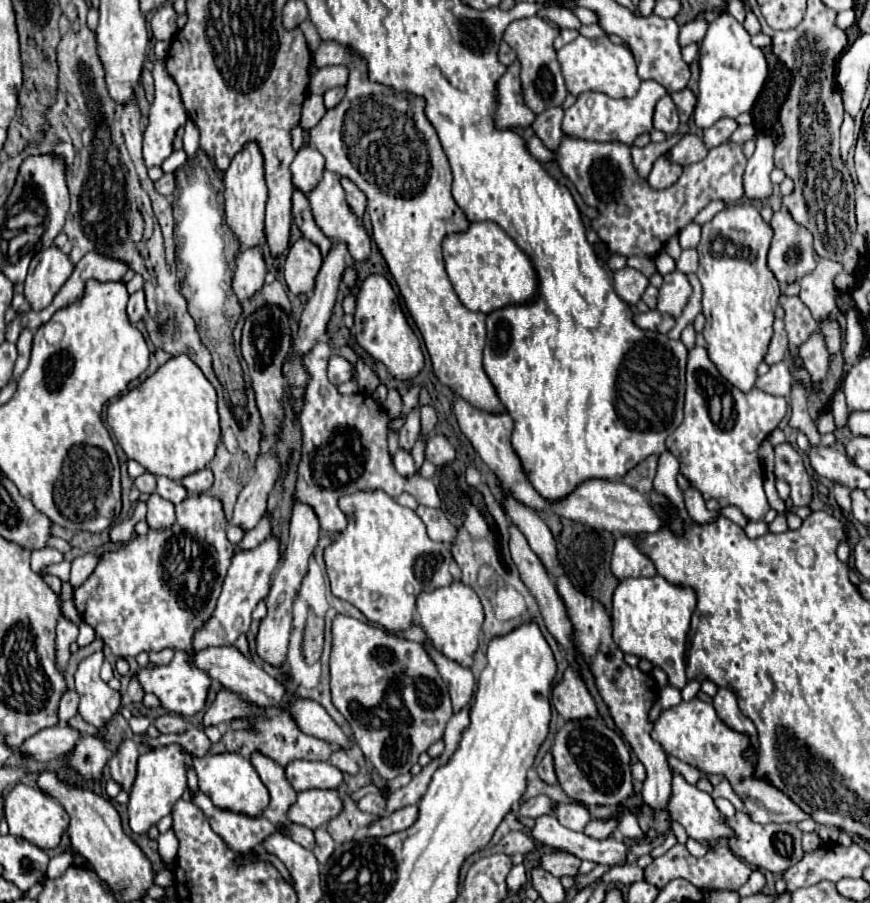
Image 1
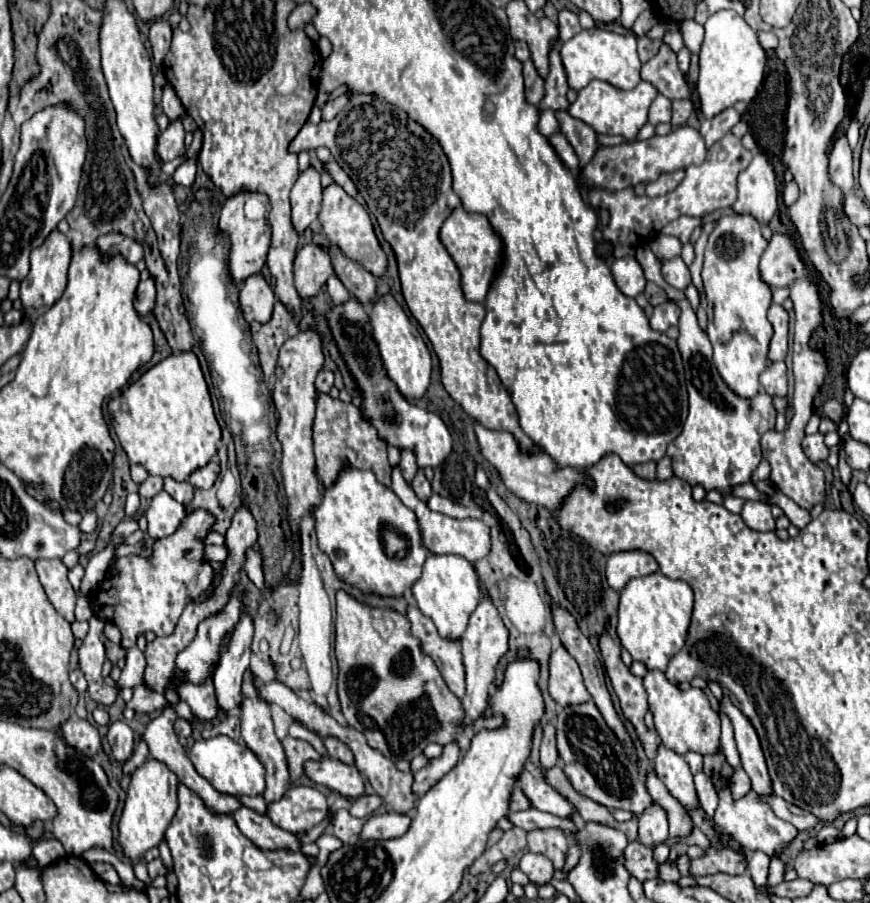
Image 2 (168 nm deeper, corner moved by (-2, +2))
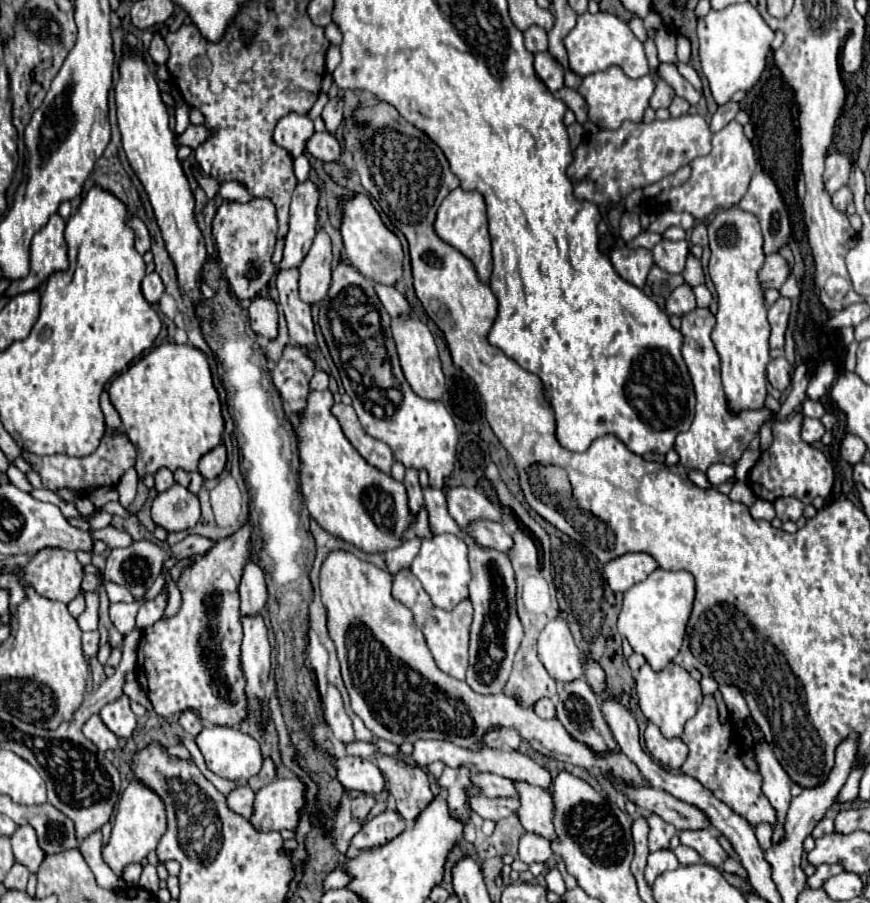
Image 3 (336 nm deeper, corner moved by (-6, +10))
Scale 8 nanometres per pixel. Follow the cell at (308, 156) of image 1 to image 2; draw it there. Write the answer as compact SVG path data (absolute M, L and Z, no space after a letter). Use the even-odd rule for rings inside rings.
M310 167L304 173L300 173L290 193L292 225L298 235L302 235L308 227L314 225L320 211L320 199L322 199L320 173Z

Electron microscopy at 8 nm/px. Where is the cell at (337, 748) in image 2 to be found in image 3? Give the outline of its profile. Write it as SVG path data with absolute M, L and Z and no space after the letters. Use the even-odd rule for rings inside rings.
M328 687L328 699L326 699L326 707L324 707L324 721L328 723L332 735L336 739L340 739L342 743L352 743L354 741L354 729L352 729L352 721L344 711L342 705L342 697L338 693L336 687Z

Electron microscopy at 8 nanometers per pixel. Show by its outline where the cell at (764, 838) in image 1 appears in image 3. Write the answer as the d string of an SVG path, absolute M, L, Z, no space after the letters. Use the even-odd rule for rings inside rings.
M712 695L704 697L702 707L686 723L684 733L680 735L680 739L690 749L688 759L682 767L682 773L698 779L706 789L710 789L736 815L744 817L752 827L756 827L758 823L776 825L776 809L762 795L760 773L752 773L742 765L740 757L738 757L738 749L732 743L732 725L730 723L722 725L718 721L718 709L716 709L716 701L714 701Z

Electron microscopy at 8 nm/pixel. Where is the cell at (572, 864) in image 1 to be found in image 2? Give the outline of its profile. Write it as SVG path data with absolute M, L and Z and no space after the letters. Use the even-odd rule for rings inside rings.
M540 829L540 831L528 831L528 851L546 855L556 869L562 869L564 857L568 851L568 839L566 835L556 829Z

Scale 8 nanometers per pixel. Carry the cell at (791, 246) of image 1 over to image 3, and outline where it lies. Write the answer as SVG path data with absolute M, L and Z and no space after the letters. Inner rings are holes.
M778 253L766 255L764 267L760 269L760 283L762 283L762 289L770 289L770 287L780 289L780 287L786 283L788 277L790 277L788 261L786 261L782 255L778 255Z

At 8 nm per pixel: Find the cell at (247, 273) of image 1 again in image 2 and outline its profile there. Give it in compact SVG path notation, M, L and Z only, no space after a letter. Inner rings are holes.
M252 275L246 279L246 283L240 287L240 307L244 313L244 319L248 323L268 323L274 311L274 291L264 281L262 275Z

